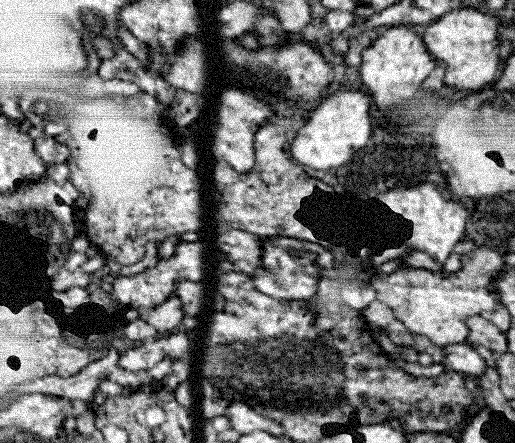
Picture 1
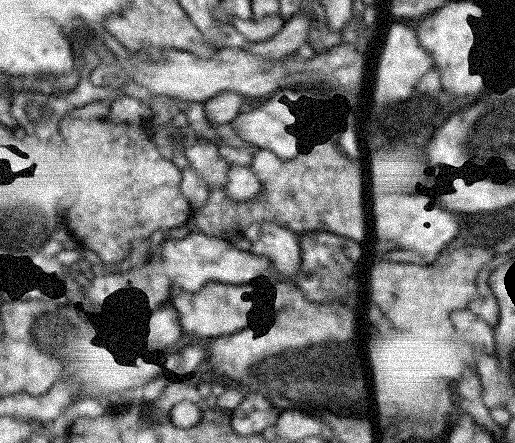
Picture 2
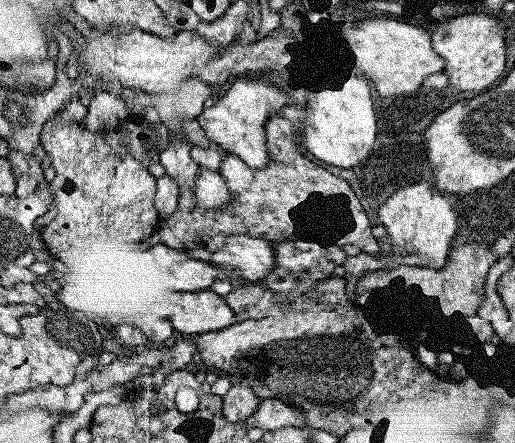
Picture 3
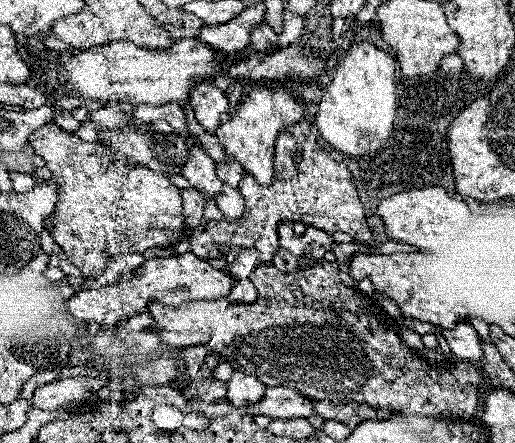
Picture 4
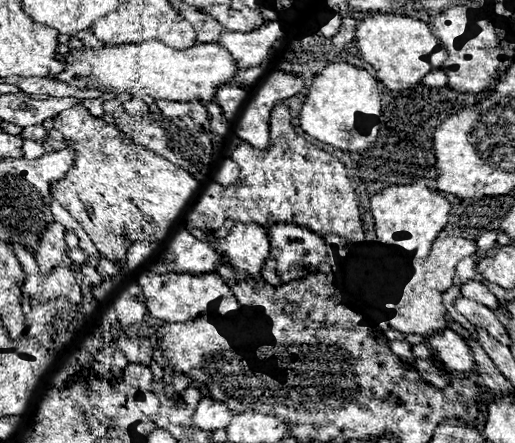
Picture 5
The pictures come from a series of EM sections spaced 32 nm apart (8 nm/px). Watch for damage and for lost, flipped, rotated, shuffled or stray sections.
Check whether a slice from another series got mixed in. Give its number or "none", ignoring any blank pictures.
none

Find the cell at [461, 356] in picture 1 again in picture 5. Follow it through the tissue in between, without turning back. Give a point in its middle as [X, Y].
[452, 351]

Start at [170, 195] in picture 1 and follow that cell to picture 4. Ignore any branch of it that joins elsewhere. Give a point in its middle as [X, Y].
[109, 207]

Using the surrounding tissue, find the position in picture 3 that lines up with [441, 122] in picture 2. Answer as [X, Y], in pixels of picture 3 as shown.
[446, 108]

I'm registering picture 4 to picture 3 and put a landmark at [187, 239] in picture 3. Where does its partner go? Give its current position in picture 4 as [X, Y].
[213, 249]

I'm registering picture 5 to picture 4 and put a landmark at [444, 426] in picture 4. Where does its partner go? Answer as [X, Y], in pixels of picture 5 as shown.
[443, 441]

